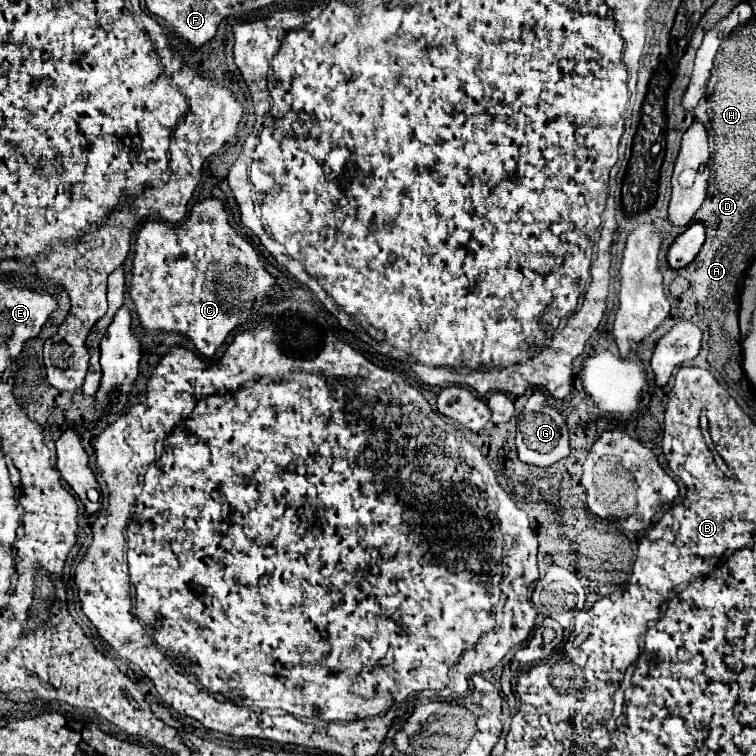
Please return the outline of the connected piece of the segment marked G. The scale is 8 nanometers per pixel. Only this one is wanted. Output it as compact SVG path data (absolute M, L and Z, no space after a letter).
M536 390L522 414L518 416L518 432L516 432L516 450L518 450L518 458L524 464L532 464L532 466L540 466L540 468L548 468L552 464L556 464L558 460L566 458L570 454L570 442L568 442L568 428L566 428L566 420L562 418L560 412L556 412L548 402L542 390Z

